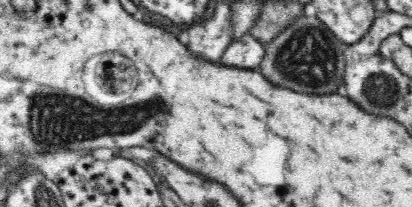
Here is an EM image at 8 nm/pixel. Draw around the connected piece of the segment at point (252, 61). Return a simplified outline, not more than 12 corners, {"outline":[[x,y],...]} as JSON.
{"outline":[[243,35],[221,57],[219,65],[259,69],[265,47]]}

